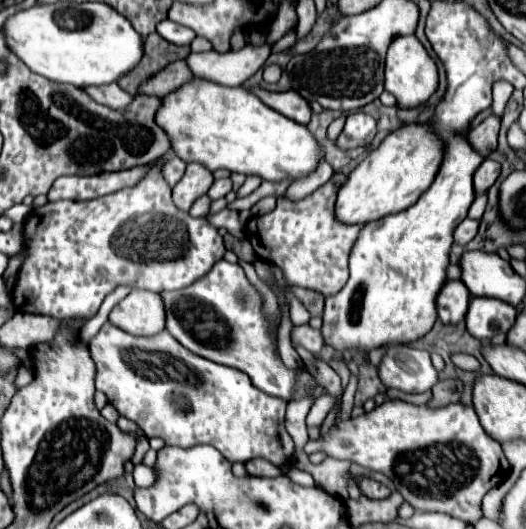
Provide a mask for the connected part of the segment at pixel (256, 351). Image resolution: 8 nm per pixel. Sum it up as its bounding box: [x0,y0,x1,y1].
[159,259,295,399]

